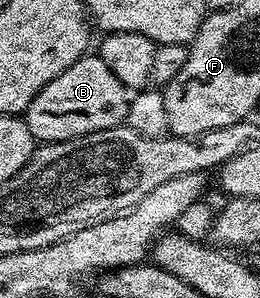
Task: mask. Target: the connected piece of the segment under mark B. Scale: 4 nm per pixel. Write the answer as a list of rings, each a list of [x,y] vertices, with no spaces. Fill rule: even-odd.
[[[86,54],[80,56],[75,63],[67,66],[63,74],[59,74],[25,109],[23,119],[31,130],[34,141],[56,142],[79,138],[83,134],[95,134],[99,130],[119,128],[125,124],[125,115],[129,109],[130,93],[107,70],[107,62],[101,60],[100,55]]]

